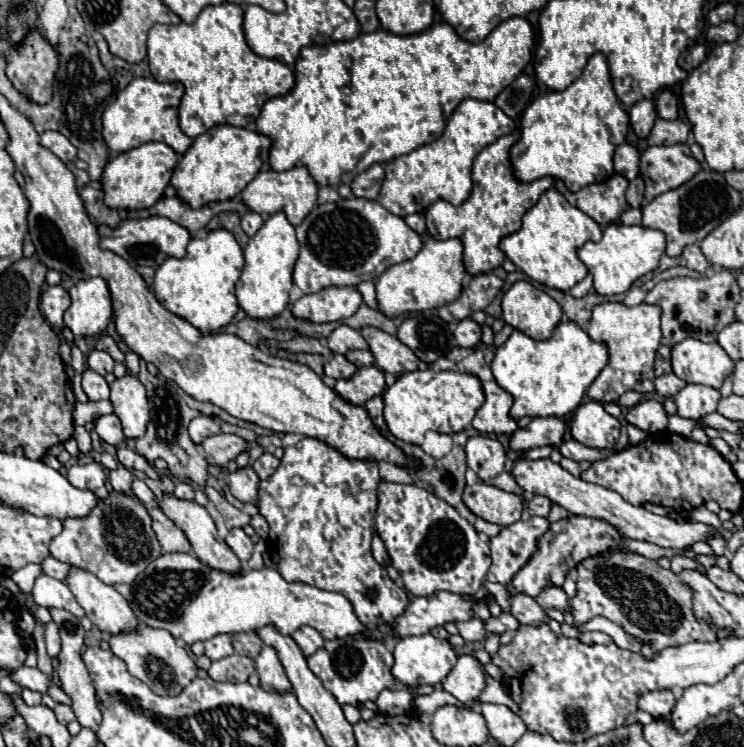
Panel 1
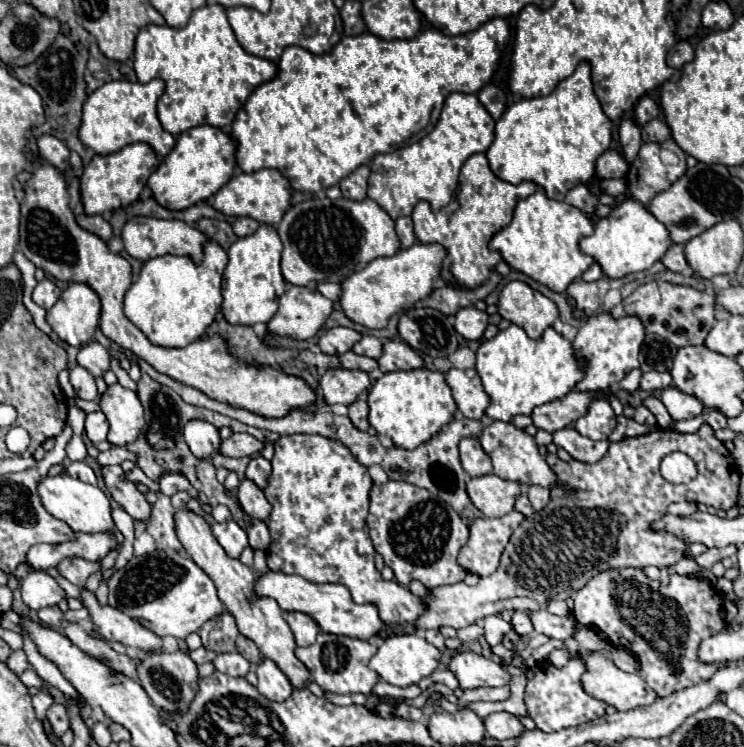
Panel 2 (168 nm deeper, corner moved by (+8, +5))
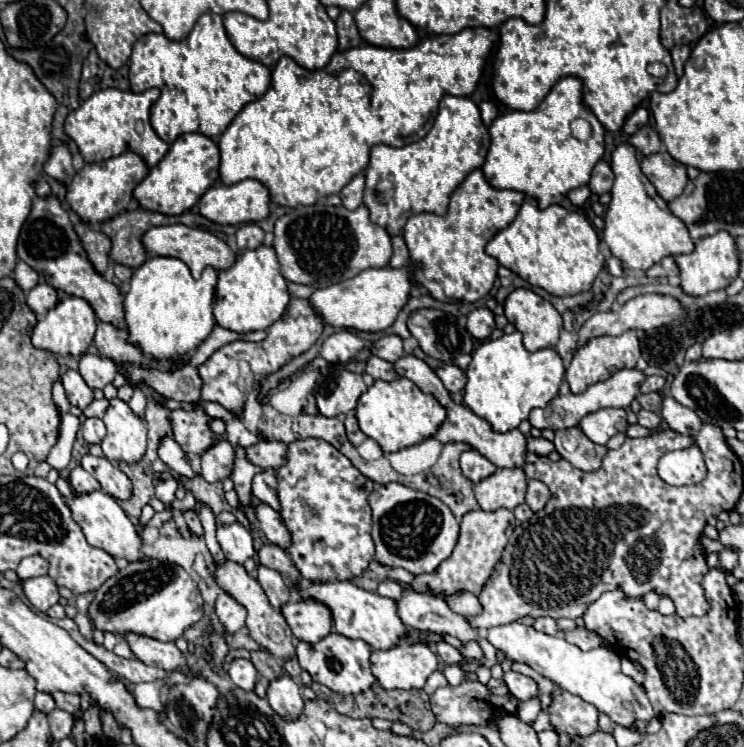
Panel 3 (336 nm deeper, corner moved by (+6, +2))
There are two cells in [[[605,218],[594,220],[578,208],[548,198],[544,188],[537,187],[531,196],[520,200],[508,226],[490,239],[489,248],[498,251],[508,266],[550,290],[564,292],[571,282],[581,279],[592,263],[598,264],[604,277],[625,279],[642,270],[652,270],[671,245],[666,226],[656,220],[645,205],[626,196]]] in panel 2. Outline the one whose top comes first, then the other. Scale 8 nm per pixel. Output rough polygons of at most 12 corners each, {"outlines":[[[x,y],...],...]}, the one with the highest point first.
{"outlines":[[[537,187],[490,239],[508,266],[564,292],[594,263],[594,218]],[[626,196],[579,247],[604,277],[652,270],[666,226]]]}

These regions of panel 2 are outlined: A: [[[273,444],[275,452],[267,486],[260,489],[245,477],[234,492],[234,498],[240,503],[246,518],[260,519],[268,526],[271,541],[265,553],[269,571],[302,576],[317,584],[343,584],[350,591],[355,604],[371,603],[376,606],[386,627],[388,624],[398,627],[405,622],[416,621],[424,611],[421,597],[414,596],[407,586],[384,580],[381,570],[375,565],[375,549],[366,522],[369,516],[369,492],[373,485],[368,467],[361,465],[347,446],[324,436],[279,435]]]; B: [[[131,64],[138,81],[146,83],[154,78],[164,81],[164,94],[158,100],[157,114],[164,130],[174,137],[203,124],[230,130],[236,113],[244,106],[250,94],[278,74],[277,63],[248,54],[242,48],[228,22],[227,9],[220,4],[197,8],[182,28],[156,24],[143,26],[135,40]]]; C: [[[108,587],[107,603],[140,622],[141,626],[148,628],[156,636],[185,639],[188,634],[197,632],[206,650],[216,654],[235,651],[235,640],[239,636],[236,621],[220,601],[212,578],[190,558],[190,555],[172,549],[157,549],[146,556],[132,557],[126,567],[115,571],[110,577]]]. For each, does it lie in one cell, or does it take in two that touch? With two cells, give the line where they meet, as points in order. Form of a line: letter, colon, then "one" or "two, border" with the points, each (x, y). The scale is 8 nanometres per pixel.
A: two, border (263, 489), (263, 495), (270, 505), (266, 521)
B: one
C: two, border (226, 611), (208, 619), (198, 629), (199, 632)

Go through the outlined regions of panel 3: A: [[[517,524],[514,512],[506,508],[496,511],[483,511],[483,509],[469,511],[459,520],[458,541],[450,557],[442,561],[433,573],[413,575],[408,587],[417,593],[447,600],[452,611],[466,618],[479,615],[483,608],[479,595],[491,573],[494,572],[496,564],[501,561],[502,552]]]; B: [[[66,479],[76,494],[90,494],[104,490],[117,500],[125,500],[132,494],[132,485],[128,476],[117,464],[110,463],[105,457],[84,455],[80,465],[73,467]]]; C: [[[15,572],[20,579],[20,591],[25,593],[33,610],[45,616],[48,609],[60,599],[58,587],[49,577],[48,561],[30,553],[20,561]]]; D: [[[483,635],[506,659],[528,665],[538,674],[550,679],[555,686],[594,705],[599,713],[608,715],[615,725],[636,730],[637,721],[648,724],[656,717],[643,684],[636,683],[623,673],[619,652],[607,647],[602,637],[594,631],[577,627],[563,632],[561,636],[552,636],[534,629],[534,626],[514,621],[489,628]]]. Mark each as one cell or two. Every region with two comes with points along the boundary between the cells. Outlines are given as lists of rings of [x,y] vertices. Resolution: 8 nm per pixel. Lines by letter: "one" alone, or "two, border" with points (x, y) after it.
A: two, border (478, 596), (472, 592), (462, 591), (452, 594), (446, 599)
B: two, border (79, 465), (96, 479), (101, 489)
C: two, border (48, 574), (31, 576), (20, 582)
D: two, border (562, 634), (567, 640), (583, 650), (606, 646)

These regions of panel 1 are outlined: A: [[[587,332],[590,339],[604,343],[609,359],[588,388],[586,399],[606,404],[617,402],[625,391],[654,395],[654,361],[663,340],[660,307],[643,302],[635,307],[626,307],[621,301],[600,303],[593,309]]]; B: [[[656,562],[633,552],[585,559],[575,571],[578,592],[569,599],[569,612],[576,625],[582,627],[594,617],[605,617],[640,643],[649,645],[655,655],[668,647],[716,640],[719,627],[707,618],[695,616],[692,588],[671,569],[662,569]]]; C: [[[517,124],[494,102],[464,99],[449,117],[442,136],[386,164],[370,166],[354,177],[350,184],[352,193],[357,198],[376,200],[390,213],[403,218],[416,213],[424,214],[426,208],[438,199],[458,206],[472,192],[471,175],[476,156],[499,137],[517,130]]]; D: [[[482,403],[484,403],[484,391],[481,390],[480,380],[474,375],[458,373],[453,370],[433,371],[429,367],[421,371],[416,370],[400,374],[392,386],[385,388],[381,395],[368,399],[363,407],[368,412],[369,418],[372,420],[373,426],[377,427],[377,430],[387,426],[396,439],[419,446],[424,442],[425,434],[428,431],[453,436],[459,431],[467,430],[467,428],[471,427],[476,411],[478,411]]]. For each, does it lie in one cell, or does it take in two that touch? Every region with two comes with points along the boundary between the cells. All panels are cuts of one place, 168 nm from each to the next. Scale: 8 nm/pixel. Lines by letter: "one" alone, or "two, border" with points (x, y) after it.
A: one
B: one
C: two, border (383, 164), (383, 180), (375, 199)
D: two, border (381, 395), (383, 403), (382, 416), (386, 425)

